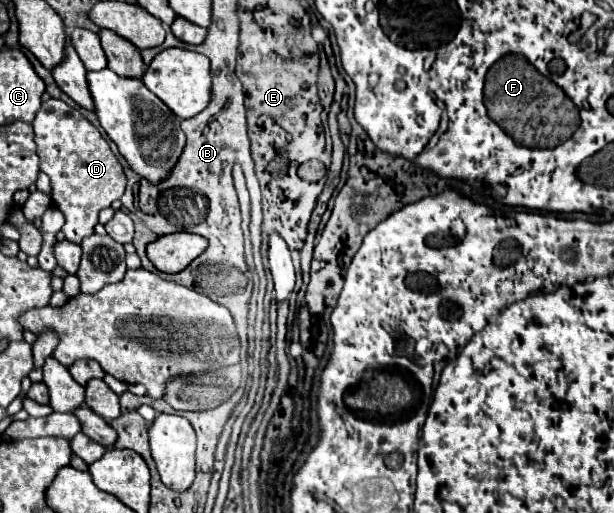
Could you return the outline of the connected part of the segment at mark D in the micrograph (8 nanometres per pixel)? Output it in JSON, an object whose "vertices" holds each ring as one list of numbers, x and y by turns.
{"vertices":[[52,97,42,101,32,125,40,169,50,177,52,201,66,217,62,233,68,241,82,243,86,235,94,233,98,213,124,195,124,169,100,131,88,119,84,119,78,109,68,107,64,101]]}

